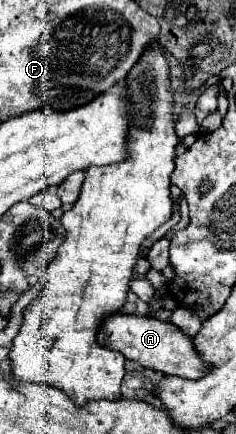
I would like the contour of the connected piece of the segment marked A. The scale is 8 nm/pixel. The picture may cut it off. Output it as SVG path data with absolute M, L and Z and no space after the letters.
M124 313L108 317L100 327L98 343L106 345L108 349L116 349L124 353L126 359L136 361L144 369L160 371L164 375L200 379L210 371L210 367L198 355L194 347L194 339L182 333L182 329L178 329L174 323L156 319L156 317L136 317L136 315L124 315Z

